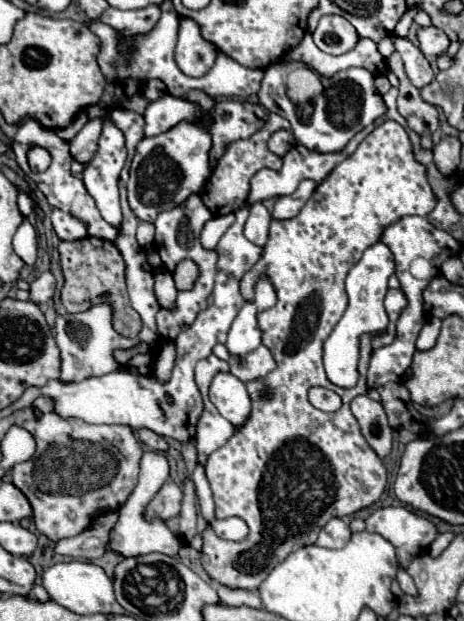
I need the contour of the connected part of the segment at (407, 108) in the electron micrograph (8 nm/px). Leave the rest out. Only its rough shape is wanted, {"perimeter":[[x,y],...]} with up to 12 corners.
{"perimeter":[[395,51],[387,59],[399,77],[397,109],[409,127],[433,133],[439,111],[421,99],[419,89],[407,79],[403,61]]}

